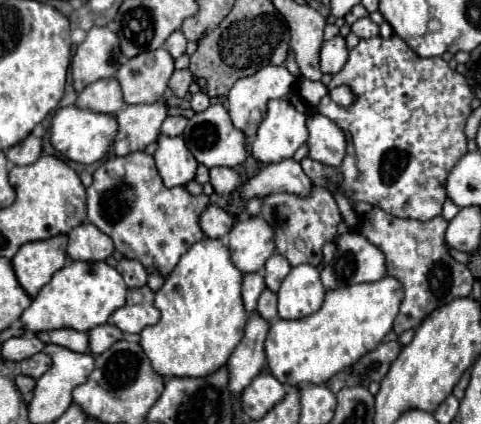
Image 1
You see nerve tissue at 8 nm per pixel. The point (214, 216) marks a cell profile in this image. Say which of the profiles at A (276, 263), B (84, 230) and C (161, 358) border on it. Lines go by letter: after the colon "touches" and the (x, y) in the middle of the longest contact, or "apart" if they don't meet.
A: apart
B: apart
C: touches (213, 238)

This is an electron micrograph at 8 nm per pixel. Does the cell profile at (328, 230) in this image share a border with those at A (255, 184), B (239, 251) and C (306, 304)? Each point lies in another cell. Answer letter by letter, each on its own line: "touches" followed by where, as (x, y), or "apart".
A: touches (289, 192)
B: touches (270, 228)
C: touches (305, 263)

